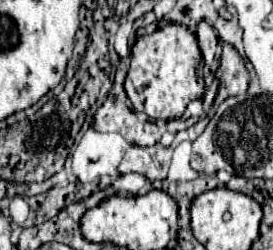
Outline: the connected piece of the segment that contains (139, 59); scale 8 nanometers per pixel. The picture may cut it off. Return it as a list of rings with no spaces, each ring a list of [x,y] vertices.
[[[175,23],[157,27],[153,33],[141,35],[131,49],[131,67],[125,77],[125,93],[131,99],[133,109],[143,111],[149,119],[163,119],[163,121],[171,117],[179,119],[187,103],[193,99],[201,99],[203,95],[203,57],[195,35],[187,27]]]

